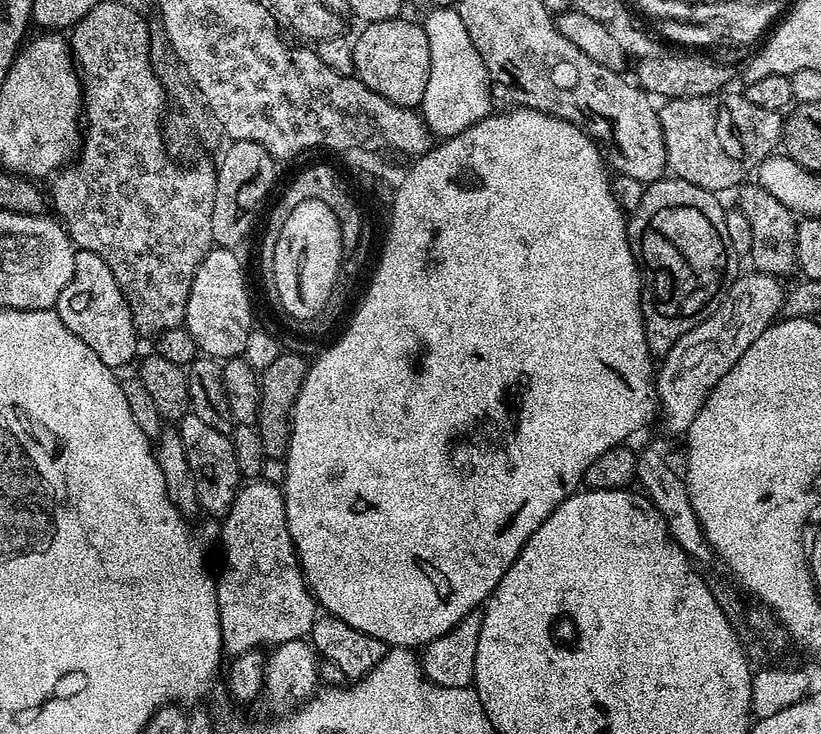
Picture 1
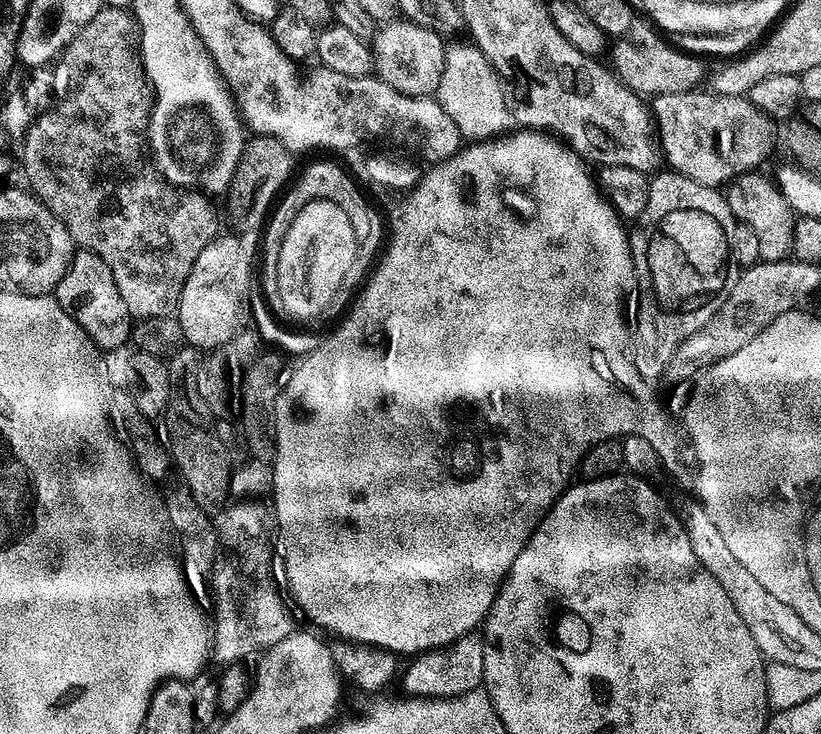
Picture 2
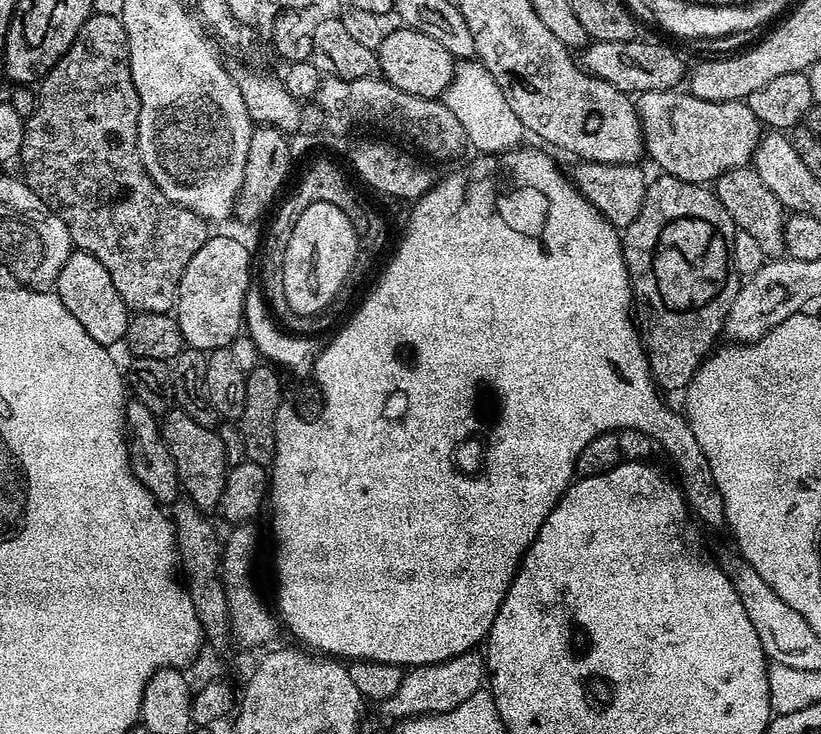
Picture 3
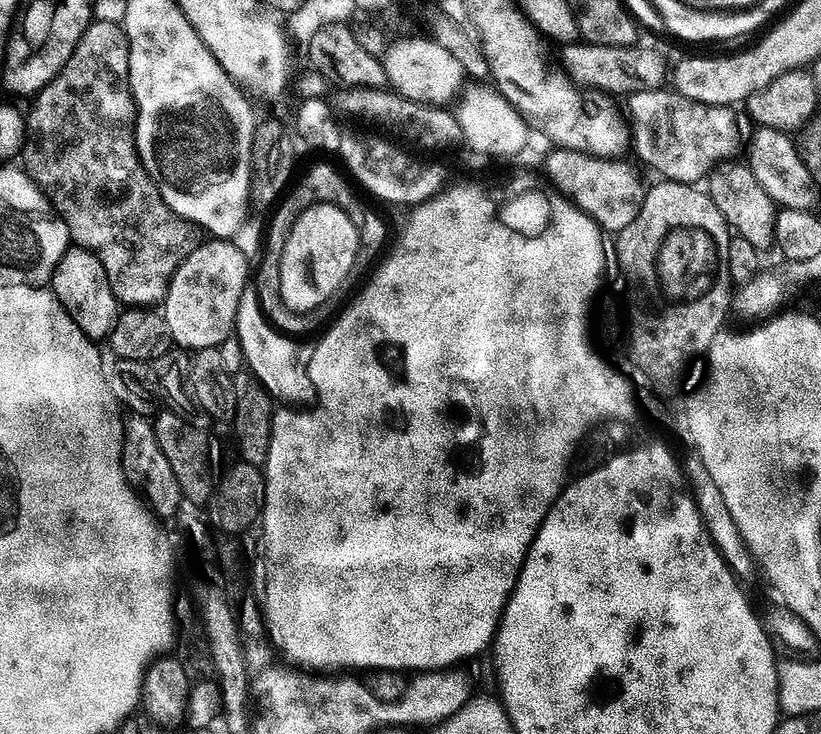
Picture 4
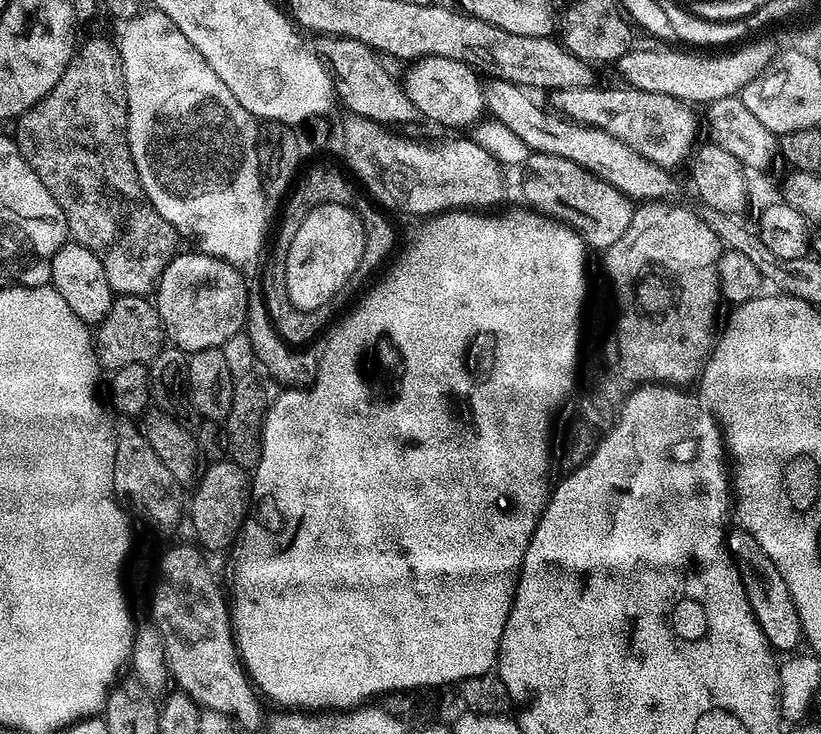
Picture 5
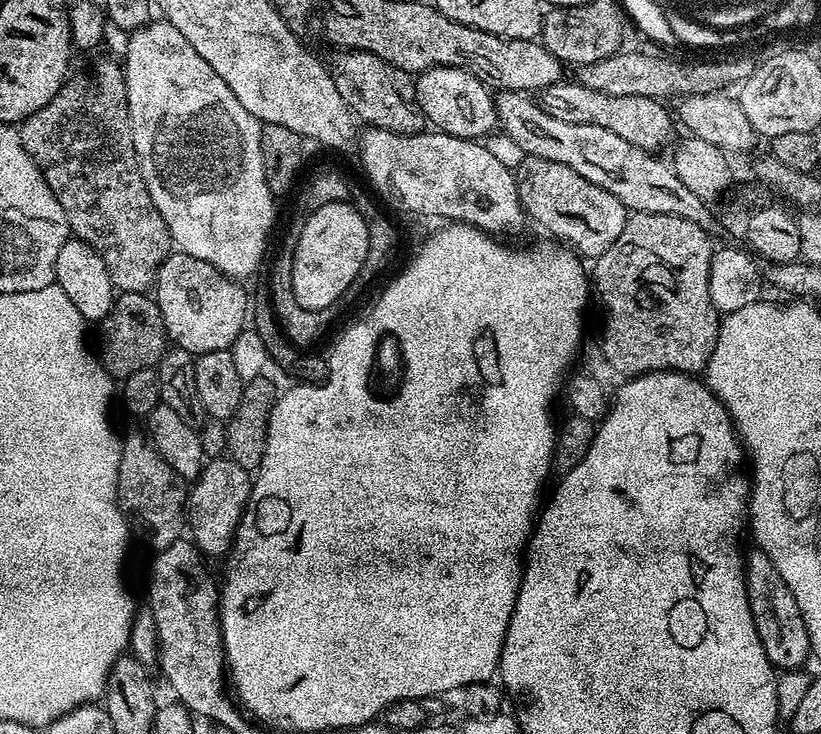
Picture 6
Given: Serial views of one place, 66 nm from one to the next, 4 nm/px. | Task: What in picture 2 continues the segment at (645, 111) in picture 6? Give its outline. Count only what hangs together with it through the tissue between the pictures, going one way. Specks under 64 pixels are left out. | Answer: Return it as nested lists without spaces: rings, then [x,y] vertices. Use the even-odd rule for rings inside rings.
[[[711,90],[662,94],[651,101],[650,111],[654,117],[658,144],[667,167],[673,172],[681,172],[686,178],[707,188],[719,189],[736,177],[759,169],[759,164],[772,152],[774,121],[762,114],[762,110],[758,110],[758,106],[754,106],[747,96],[727,96]]]

